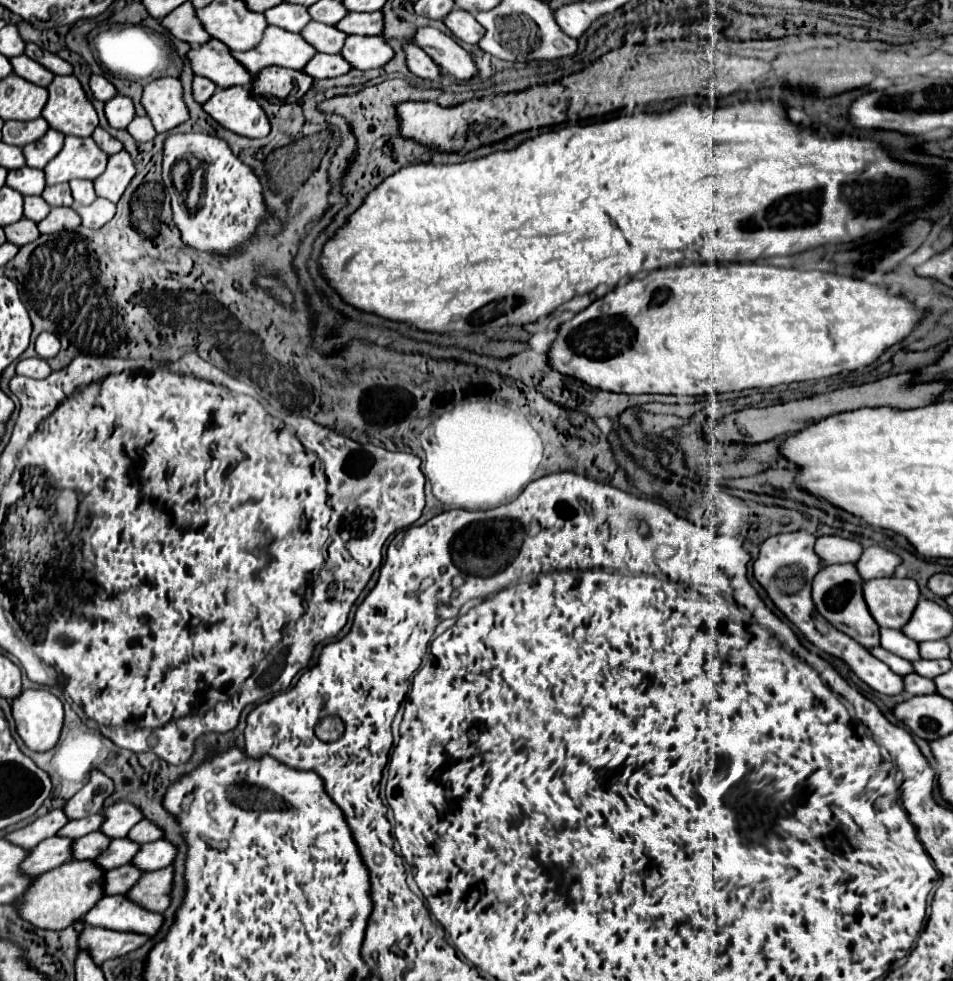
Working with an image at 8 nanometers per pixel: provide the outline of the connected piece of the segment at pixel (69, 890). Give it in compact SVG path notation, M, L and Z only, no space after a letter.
M69 860L67 864L37 876L37 880L31 884L31 892L17 900L21 918L45 930L63 930L71 926L103 898L103 874L107 872L103 872L95 860Z

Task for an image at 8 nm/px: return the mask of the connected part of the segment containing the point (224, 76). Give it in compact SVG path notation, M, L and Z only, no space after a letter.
M209 40L207 44L201 44L189 52L189 60L193 66L193 72L197 76L205 76L213 80L219 88L231 88L231 86L245 86L249 88L253 84L251 72L239 64L231 50L223 46L219 40Z

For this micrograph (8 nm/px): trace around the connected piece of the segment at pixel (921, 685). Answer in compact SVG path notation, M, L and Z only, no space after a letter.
M917 672L907 674L905 676L905 690L911 696L919 696L919 694L933 694L935 692L935 682L931 678L919 676Z

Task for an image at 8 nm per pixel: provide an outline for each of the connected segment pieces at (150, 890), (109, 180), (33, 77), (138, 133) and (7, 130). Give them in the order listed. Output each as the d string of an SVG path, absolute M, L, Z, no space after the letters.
M173 866L147 872L133 888L127 892L133 902L141 904L147 910L163 914L171 904L173 892Z
M121 150L119 154L109 156L107 170L95 180L97 196L117 202L121 198L121 194L125 192L127 184L131 182L131 178L135 176L135 172L137 170L135 170L133 158L127 150Z
M25 54L15 56L15 58L11 60L11 66L13 66L13 72L15 72L17 76L21 76L21 78L33 82L33 84L39 84L39 86L51 84L51 80L53 80L53 76L55 76L51 70L39 66L35 60L31 60L31 58L25 56Z
M137 116L133 122L127 126L127 132L137 140L137 142L149 142L155 138L155 128L151 124L149 116Z
M35 118L31 122L9 120L3 126L3 142L23 148L25 144L31 144L31 142L39 140L47 130L49 130L49 124L43 118Z

